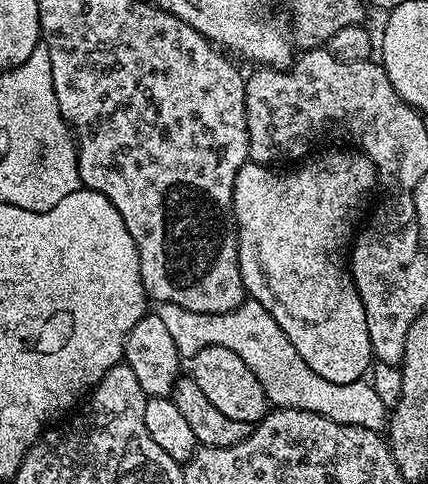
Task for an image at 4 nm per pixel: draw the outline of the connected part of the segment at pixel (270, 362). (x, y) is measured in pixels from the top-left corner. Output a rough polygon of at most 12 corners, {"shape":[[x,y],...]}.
{"shape":[[251,297],[233,311],[159,304],[181,357],[238,353],[273,408],[385,430],[371,382],[338,385],[298,357]]}

